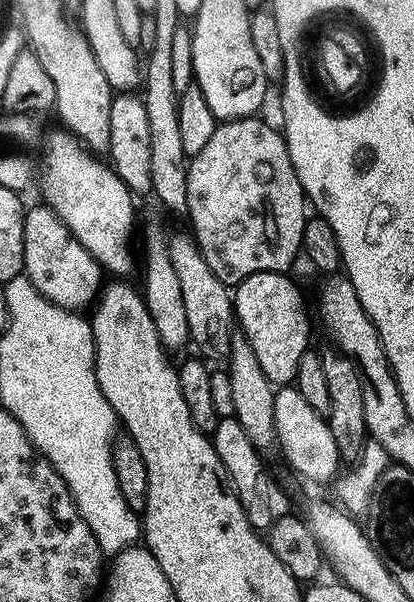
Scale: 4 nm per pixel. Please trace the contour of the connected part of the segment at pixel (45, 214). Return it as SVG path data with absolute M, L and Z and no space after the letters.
M27 207L24 212L24 274L33 282L36 290L40 290L40 294L44 294L44 298L51 300L56 306L71 310L89 309L97 301L99 291L103 287L103 268L94 261L88 250L84 250L84 246L80 246L77 238L62 225L62 221L51 208L37 207Z

